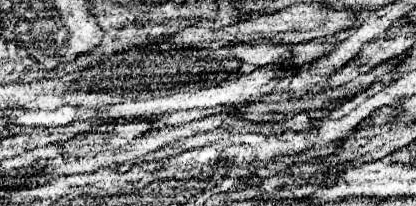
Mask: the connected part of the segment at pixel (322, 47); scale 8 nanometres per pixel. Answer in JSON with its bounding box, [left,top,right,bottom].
[291,37,335,65]

